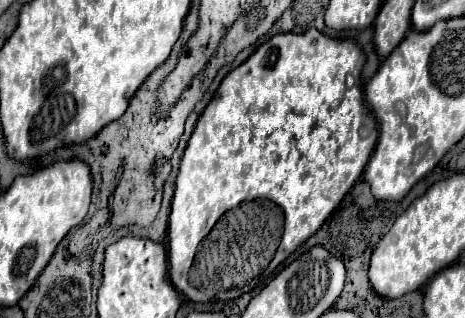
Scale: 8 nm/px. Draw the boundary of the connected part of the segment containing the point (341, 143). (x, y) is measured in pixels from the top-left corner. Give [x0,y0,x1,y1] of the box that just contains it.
[168,28,378,302]

